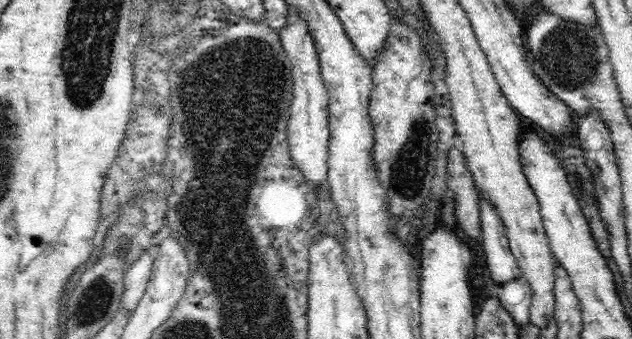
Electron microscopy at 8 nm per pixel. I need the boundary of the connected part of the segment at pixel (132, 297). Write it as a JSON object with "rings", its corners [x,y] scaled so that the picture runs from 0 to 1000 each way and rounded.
{"rings":[[[226,743],[196,805],[198,847],[195,847],[190,906],[195,914],[204,914],[204,929],[217,906],[233,853],[233,835],[239,823],[242,755],[236,743]]]}

